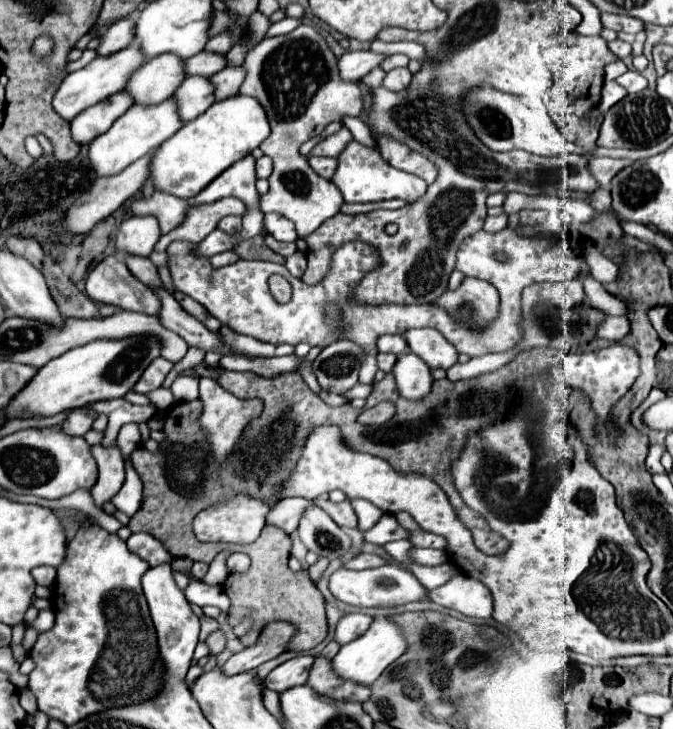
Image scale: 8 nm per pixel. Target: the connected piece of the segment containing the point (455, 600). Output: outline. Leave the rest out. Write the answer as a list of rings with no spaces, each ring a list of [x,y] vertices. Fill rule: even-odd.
[[[456,573],[448,583],[430,591],[430,601],[468,617],[488,619],[492,615],[492,595],[476,579]]]

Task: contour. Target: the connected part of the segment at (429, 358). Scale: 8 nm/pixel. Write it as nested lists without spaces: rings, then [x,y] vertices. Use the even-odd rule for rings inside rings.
[[[408,329],[404,339],[408,341],[412,353],[416,353],[432,369],[450,369],[458,363],[456,347],[436,329]]]

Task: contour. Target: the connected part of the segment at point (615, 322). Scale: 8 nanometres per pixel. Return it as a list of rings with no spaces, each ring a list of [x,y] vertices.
[[[608,317],[600,331],[598,337],[602,339],[624,339],[630,333],[630,319],[628,317]]]

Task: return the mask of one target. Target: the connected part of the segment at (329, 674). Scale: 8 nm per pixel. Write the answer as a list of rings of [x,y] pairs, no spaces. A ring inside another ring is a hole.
[[[316,657],[312,669],[310,669],[310,677],[308,677],[308,685],[326,697],[332,697],[336,701],[358,701],[364,703],[370,697],[370,687],[364,685],[356,685],[350,681],[340,679],[332,667],[328,659],[320,659]]]

